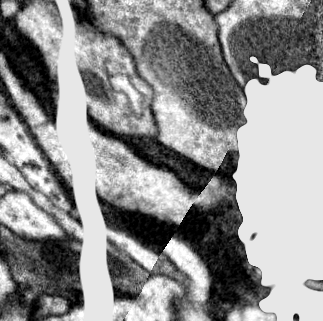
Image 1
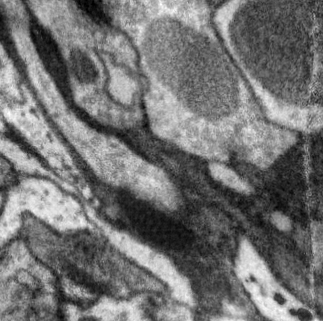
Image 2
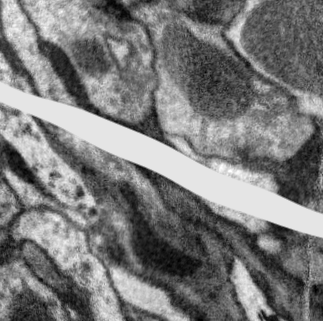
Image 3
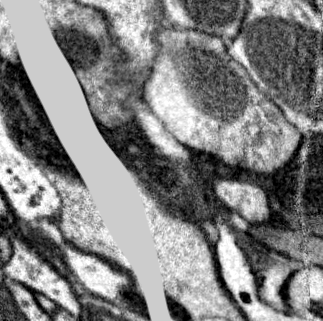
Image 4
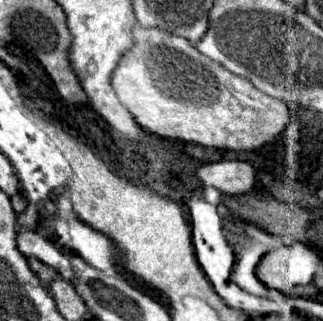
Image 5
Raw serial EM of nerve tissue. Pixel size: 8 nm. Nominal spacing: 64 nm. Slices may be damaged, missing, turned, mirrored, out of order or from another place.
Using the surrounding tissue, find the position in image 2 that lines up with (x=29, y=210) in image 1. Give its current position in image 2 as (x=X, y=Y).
(x=52, y=195)

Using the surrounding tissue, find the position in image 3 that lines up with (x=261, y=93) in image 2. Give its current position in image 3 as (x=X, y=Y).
(x=277, y=88)

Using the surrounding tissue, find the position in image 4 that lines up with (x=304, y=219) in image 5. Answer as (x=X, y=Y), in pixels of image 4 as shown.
(x=319, y=245)

